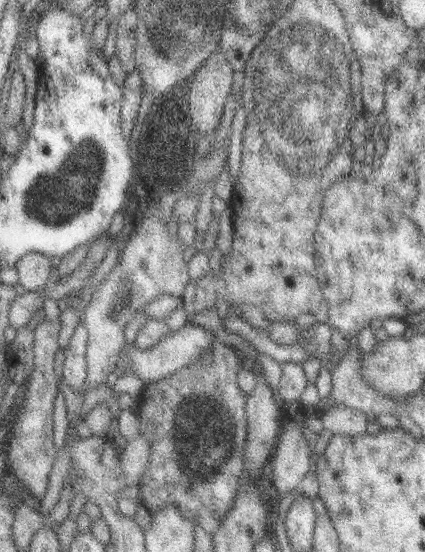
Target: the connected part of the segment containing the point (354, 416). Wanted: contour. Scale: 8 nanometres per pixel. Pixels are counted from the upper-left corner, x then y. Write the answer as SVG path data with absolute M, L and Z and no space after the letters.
M345 406L331 407L318 415L323 423L323 429L328 430L332 435L363 434L369 421L368 415Z

